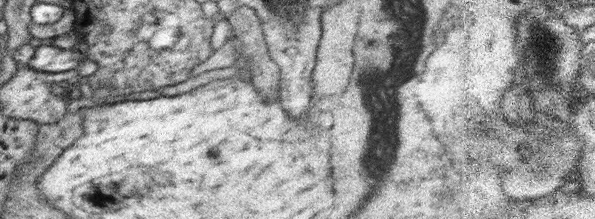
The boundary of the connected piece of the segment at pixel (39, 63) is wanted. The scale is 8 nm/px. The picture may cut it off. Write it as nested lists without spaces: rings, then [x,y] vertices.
[[[41,45],[36,49],[28,65],[19,63],[19,69],[25,66],[31,70],[37,70],[37,72],[53,74],[68,72],[77,69],[83,58],[84,54],[81,51],[65,50],[53,45]]]

